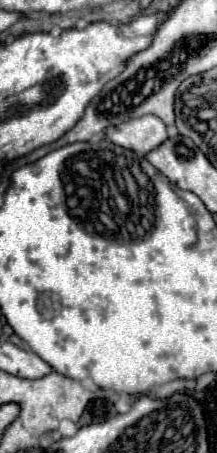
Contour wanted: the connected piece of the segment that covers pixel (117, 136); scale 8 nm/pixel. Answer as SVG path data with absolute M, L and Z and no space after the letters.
M144 115L124 121L122 125L114 125L114 129L106 129L106 137L112 143L122 145L124 149L130 149L138 155L146 155L156 149L168 137L168 133L166 125L158 117Z

